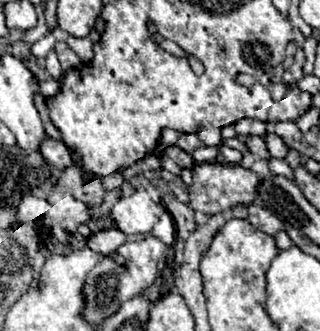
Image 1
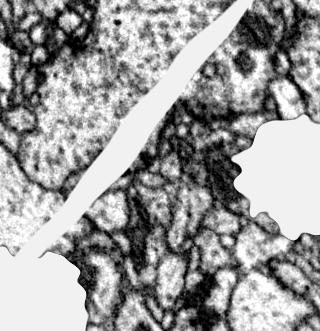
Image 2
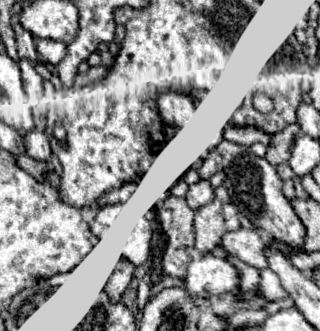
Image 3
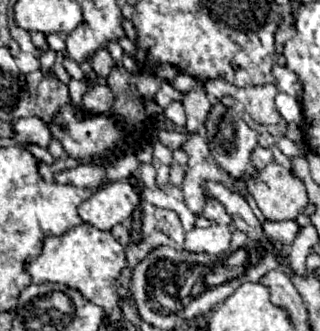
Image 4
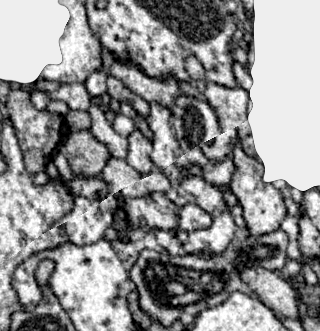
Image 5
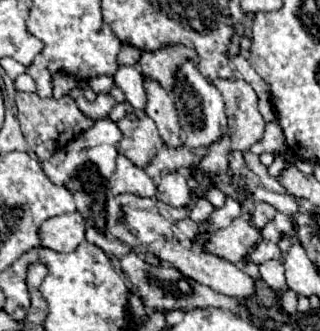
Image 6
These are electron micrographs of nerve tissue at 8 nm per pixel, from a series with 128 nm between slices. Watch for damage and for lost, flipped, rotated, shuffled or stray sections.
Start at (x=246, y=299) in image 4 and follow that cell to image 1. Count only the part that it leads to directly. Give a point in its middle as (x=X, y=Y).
(x=303, y=299)

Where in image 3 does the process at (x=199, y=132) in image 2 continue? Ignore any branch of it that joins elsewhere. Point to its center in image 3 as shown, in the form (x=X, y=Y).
(x=280, y=152)

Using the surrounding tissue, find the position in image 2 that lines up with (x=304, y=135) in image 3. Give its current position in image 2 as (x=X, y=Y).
(x=270, y=110)

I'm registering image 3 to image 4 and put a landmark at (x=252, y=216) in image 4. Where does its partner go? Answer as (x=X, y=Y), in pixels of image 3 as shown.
(x=270, y=253)

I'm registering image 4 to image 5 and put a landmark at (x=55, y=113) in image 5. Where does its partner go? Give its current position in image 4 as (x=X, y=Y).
(x=82, y=91)

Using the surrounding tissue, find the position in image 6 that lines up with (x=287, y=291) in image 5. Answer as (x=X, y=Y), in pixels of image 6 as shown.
(x=276, y=301)

